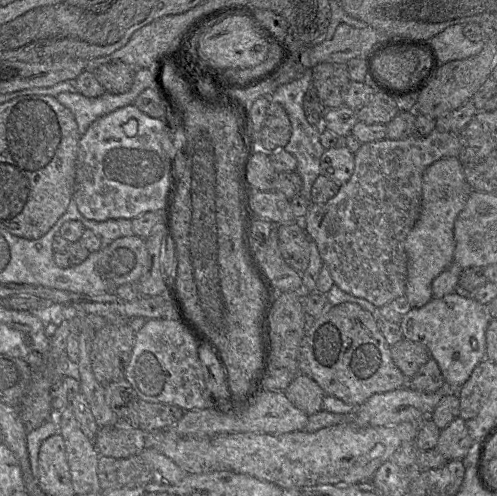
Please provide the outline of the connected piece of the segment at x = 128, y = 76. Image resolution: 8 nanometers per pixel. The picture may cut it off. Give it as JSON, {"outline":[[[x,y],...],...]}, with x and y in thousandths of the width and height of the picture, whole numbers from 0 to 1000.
{"outline":[[[231,119],[201,131],[187,147],[213,185],[245,190],[268,171],[274,139],[278,137]]]}

